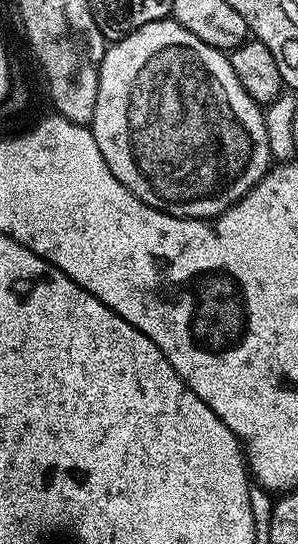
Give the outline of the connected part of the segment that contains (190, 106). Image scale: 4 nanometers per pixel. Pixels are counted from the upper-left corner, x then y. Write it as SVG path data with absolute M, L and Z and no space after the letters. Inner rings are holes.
M172 18L148 22L140 26L135 32L127 36L119 36L107 47L104 58L100 62L100 74L98 75L98 89L96 90L96 110L92 114L88 125L90 133L96 138L96 146L100 146L100 154L104 154L104 162L108 162L108 170L116 174L116 178L136 198L140 198L148 206L152 206L161 212L167 212L173 216L181 216L187 220L206 220L225 212L233 206L237 200L247 196L264 178L264 174L272 167L272 157L268 150L268 130L264 130L263 109L248 95L244 86L240 86L240 78L230 65L227 53L219 48L208 46L196 38L196 34L188 34L184 26L180 26Z

